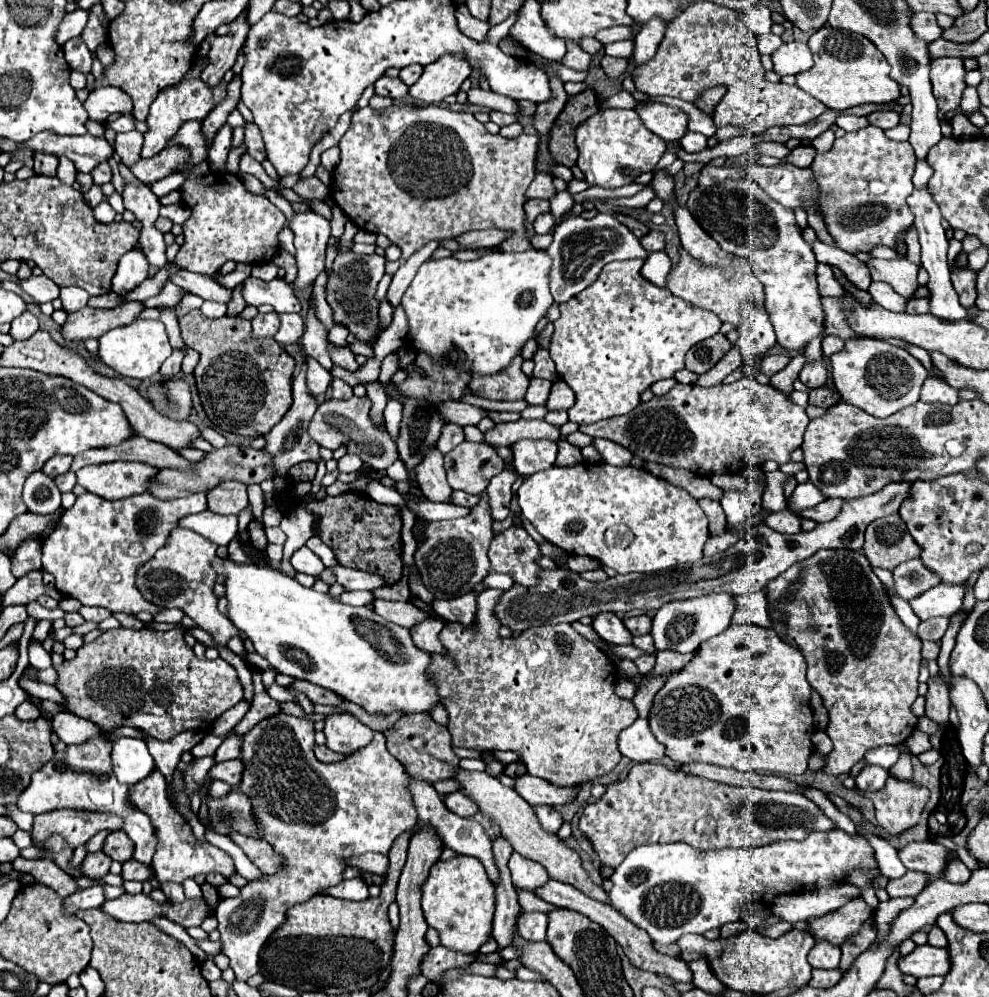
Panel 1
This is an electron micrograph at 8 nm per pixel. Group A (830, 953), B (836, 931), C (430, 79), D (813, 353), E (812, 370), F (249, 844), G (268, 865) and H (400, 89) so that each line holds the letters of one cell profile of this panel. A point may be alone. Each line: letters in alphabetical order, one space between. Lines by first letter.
A
B
C
D
E
F G
H

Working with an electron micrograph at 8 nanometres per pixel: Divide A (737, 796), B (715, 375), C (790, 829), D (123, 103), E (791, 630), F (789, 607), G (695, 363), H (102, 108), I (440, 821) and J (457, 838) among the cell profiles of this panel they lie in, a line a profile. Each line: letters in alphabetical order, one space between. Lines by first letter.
A C
B
D H
E F
G
I J

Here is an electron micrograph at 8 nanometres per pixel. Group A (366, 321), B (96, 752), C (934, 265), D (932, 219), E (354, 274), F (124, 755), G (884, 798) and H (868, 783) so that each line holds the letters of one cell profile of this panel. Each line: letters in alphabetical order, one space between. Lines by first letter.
A E
B
C D
F
G
H

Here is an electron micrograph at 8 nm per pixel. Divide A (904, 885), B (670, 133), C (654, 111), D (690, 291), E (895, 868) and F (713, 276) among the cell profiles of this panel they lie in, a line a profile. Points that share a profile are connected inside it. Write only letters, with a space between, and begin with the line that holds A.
A
B C
D F
E

